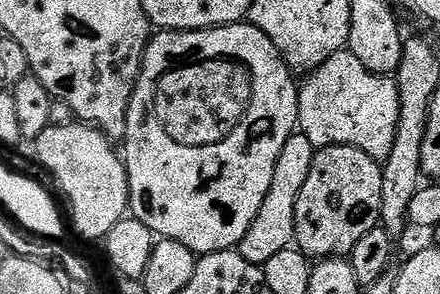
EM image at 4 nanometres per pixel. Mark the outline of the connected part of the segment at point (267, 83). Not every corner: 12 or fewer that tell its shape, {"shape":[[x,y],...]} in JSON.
{"shape":[[249,21],[152,34],[129,211],[238,248],[297,131]]}

